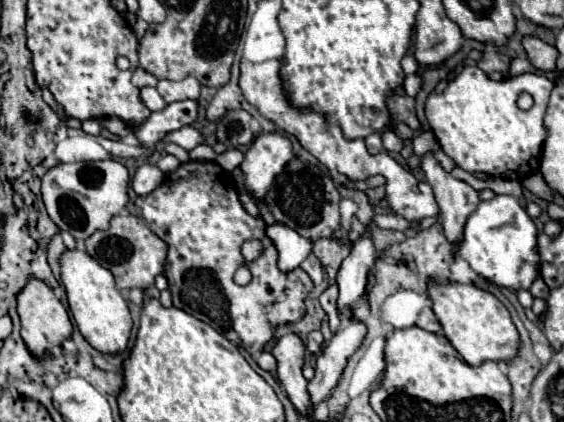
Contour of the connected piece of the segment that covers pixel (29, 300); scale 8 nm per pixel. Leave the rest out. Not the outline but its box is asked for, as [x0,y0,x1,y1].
[17,278,73,356]

